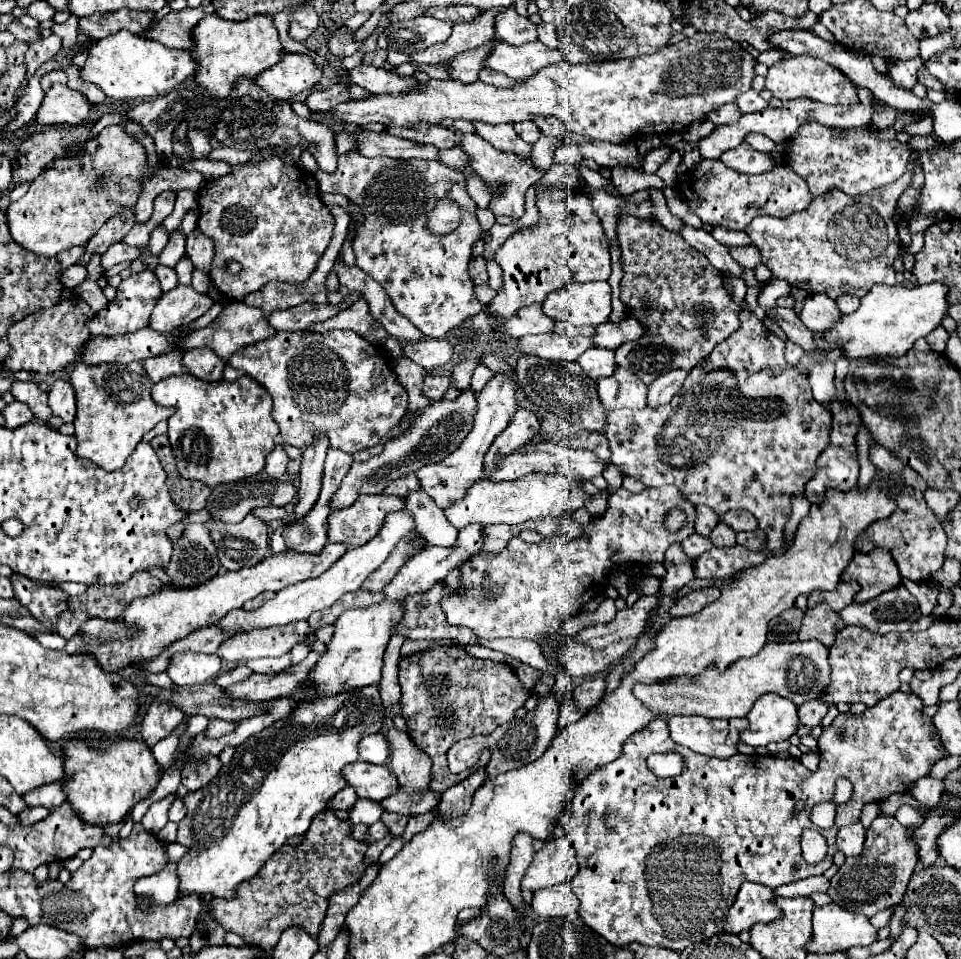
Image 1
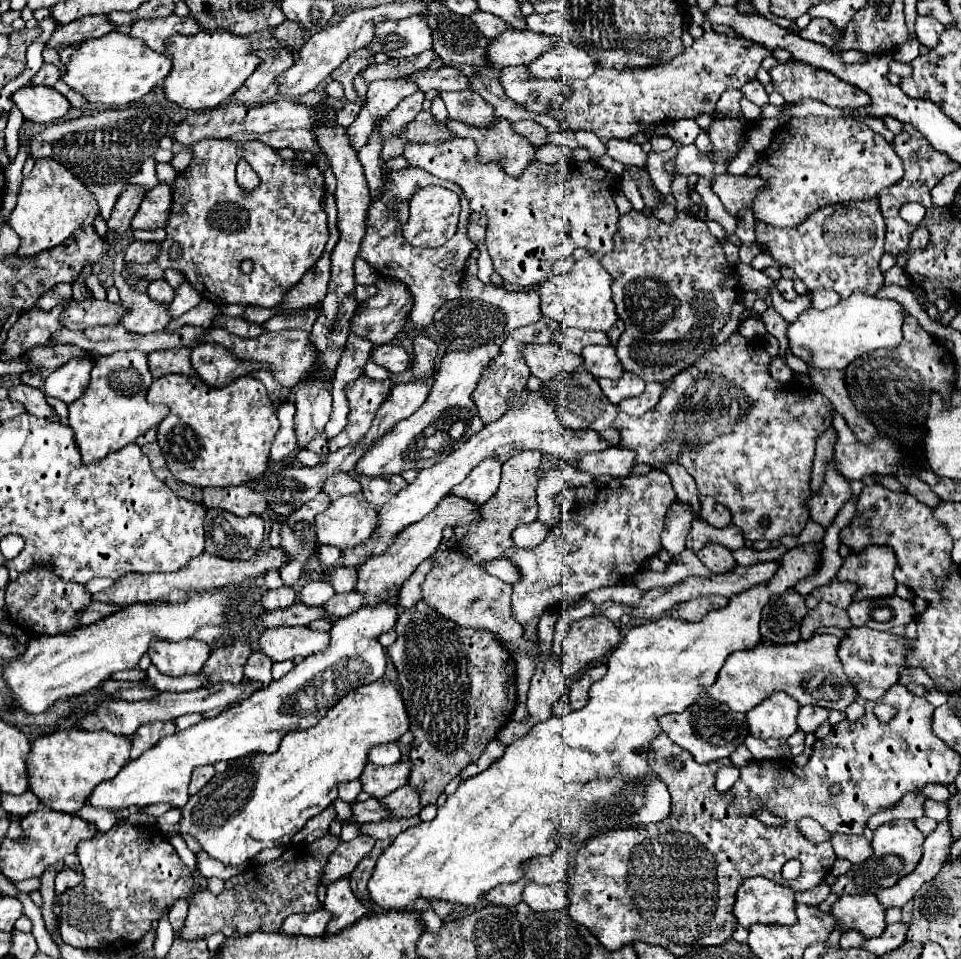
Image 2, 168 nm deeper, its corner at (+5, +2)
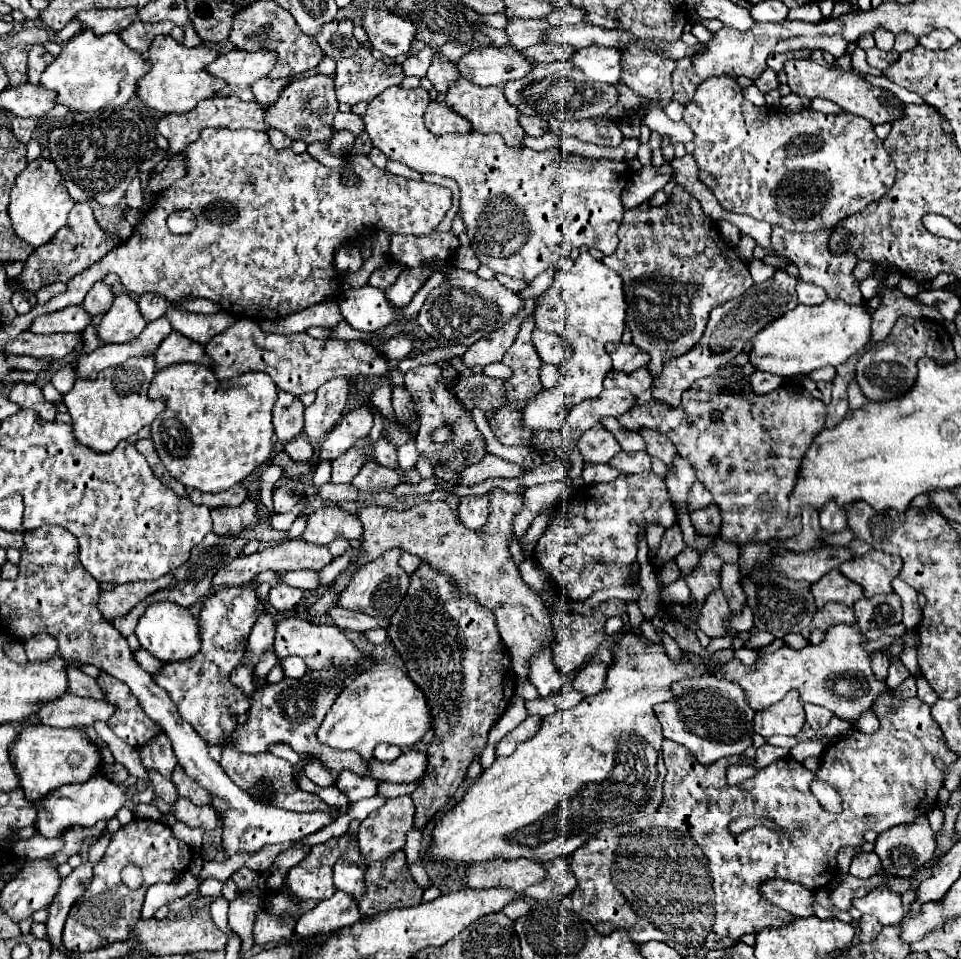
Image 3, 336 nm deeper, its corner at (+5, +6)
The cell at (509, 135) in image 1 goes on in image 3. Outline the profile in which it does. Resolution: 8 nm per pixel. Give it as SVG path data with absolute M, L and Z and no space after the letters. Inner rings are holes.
M434 49L434 63L428 67L426 77L432 81L438 93L444 93L448 83L452 83L452 79L458 77L458 67L456 63L450 63L444 55L440 55L438 49Z

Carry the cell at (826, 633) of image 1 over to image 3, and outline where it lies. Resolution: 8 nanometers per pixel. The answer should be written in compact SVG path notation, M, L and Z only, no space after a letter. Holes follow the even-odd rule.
M828 603L824 605L812 619L812 629L820 629L820 631L826 631L828 627L832 625L838 625L838 623L846 623L846 625L854 625L856 619L854 619L854 611L842 603Z

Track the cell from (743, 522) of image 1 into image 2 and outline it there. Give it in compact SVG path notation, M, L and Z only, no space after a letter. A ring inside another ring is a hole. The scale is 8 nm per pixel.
M702 499L702 519L706 519L706 523L710 523L716 529L732 525L730 511L720 503L714 503L714 499Z

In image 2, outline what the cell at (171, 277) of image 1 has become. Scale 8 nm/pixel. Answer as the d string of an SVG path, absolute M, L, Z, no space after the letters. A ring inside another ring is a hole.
M158 279L158 281L152 281L148 285L148 295L156 301L164 301L164 303L172 303L172 297L174 297L174 289L170 287L170 283L166 283L164 279Z

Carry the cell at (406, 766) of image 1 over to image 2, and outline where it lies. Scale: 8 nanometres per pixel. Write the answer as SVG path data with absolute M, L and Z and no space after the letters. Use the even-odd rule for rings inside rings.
M410 783L392 791L390 795L386 795L386 799L380 801L392 811L392 817L414 817L420 813L418 789L414 789Z

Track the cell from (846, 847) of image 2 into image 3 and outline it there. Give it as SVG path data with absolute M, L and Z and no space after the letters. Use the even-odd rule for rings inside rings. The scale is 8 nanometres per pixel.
M858 853L850 865L850 875L858 879L870 879L880 871L882 871L882 863L876 853Z

